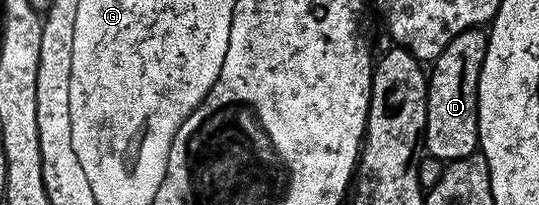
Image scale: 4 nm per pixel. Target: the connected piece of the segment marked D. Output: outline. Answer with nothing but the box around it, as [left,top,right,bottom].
[423,27,488,161]

